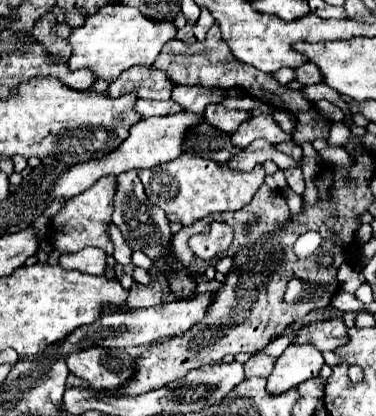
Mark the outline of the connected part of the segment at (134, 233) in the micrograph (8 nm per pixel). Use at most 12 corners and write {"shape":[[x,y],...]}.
{"shape":[[136,169],[116,177],[112,221],[134,251],[168,255],[162,209]]}

